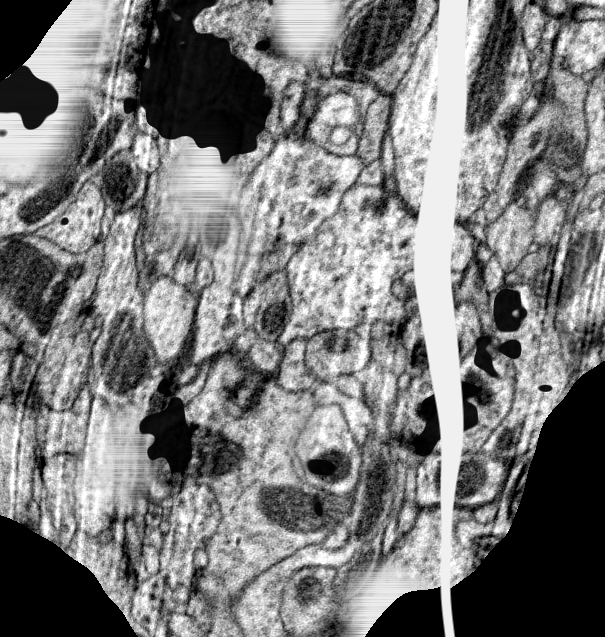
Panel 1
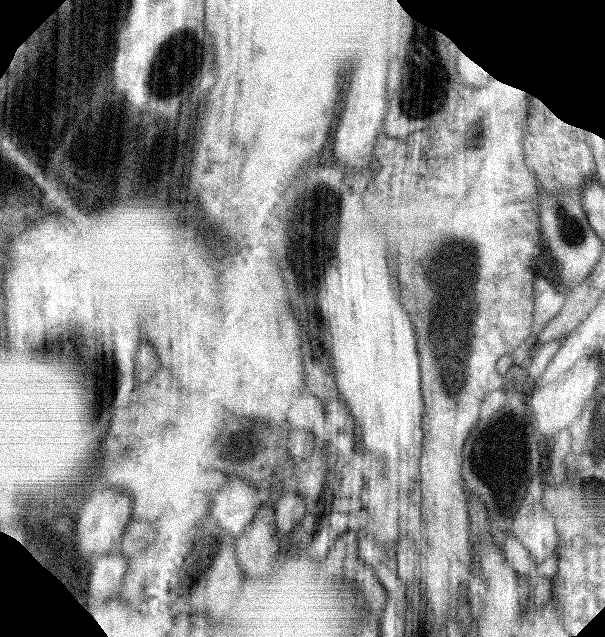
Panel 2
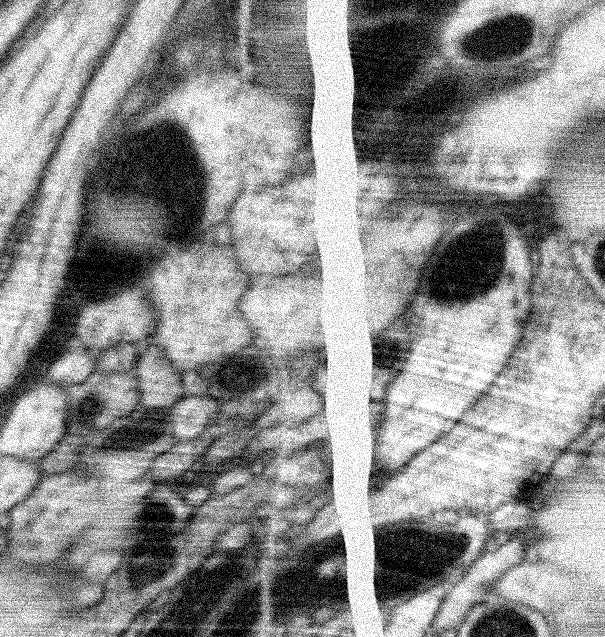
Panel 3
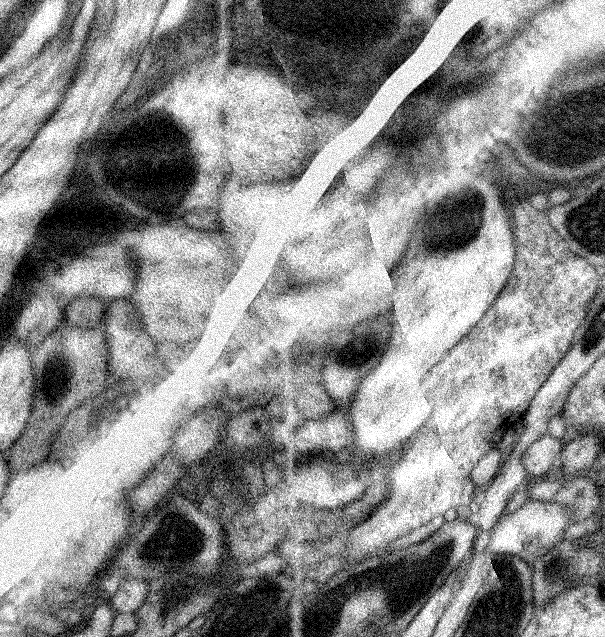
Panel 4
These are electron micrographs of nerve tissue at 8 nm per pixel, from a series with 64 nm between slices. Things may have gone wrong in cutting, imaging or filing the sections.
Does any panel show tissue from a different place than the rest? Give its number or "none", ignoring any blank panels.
1

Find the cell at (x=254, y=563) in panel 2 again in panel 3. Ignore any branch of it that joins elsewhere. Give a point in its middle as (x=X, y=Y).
(x=182, y=455)

